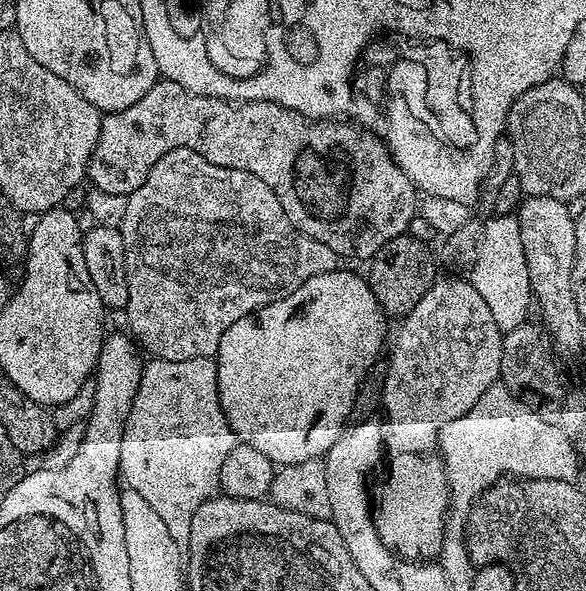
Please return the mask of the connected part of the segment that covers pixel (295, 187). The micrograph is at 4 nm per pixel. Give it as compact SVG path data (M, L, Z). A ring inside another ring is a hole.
M159 78L158 82L152 85L152 89L148 89L148 93L144 93L144 97L140 101L136 101L136 105L132 105L123 111L107 114L103 118L102 132L98 138L98 144L94 146L94 158L90 161L88 175L91 180L94 178L93 186L97 190L129 197L133 191L140 189L140 185L146 180L148 173L156 165L156 161L160 161L160 157L164 157L169 151L177 147L193 147L196 153L200 153L205 159L212 161L216 165L240 169L260 177L260 181L267 183L276 193L276 197L284 209L288 221L292 221L292 225L298 228L298 230L303 231L308 237L320 241L326 248L333 251L335 256L342 258L343 255L346 259L369 261L374 258L375 253L381 247L388 245L388 241L392 241L397 235L404 235L409 232L410 222L420 207L420 195L414 192L416 184L407 177L404 169L393 159L383 140L373 130L367 130L365 131L362 127L353 127L350 121L315 121L305 117L299 111L294 111L290 107L282 107L279 104L269 103L266 100L256 99L246 102L230 102L224 99L217 99L216 97L200 96L189 92L186 88L182 88L175 81Z

